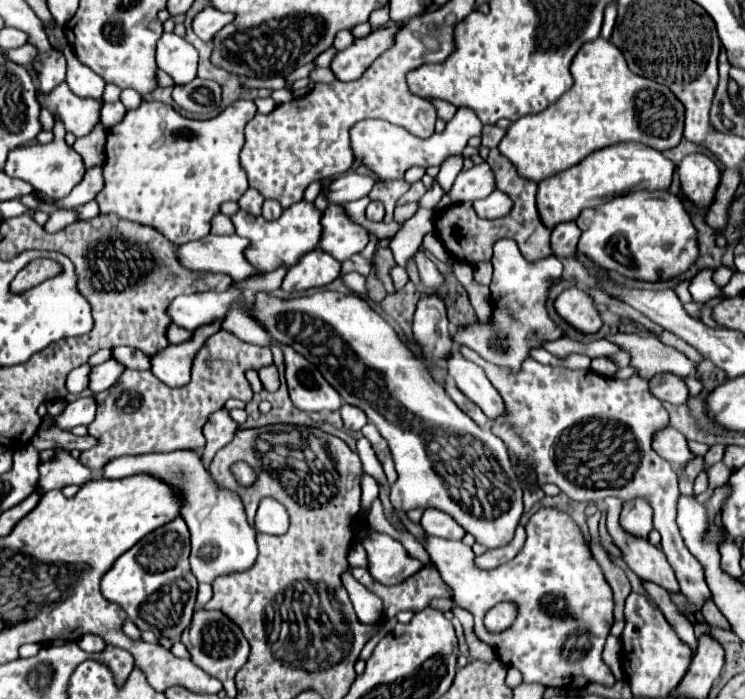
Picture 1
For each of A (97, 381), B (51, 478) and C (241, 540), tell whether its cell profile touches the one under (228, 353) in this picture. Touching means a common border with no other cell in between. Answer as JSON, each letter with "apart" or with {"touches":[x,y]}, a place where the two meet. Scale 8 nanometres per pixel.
{"A":{"touches":[111,385]},"B":{"touches":[86,467]},"C":{"touches":[149,453]}}

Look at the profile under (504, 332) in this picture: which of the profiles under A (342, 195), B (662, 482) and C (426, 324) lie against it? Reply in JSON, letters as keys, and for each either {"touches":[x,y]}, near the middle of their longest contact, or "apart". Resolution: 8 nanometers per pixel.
{"A":"apart","B":{"touches":[491,361]},"C":{"touches":[451,340]}}

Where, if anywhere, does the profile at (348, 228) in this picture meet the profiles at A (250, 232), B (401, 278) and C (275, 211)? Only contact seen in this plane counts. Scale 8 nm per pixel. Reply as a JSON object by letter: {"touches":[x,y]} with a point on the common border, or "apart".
{"A":{"touches":[322,228]},"B":"apart","C":"apart"}

